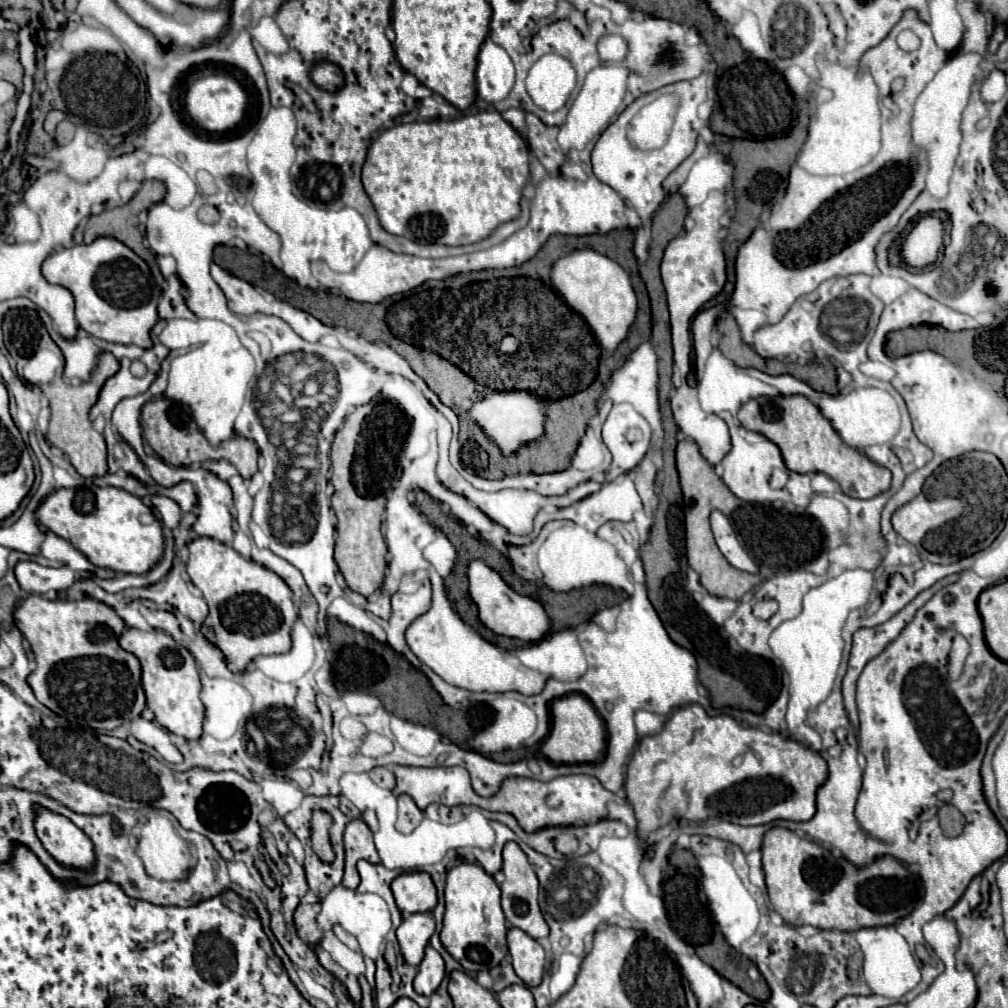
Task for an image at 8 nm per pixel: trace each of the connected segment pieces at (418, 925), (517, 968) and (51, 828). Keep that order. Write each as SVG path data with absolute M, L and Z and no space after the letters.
M422 912L404 918L400 928L396 930L396 938L406 964L418 966L422 962L424 948L432 934L434 934L434 918L430 914Z
M520 928L508 930L508 952L512 956L514 972L524 980L528 988L538 986L544 974L544 950Z
M40 808L36 816L36 834L48 854L62 866L92 870L92 840L68 818Z

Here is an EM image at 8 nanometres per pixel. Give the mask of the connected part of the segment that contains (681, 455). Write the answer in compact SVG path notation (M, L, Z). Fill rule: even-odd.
M678 442L676 448L676 468L680 474L680 486L682 486L682 494L684 494L684 510L686 510L686 556L688 556L688 564L694 572L698 572L700 576L700 584L714 596L722 596L722 598L732 598L732 600L740 600L744 594L748 594L758 582L760 576L758 574L750 574L750 572L742 572L738 568L734 568L718 550L712 530L710 530L710 522L708 516L712 510L720 510L726 516L736 510L736 506L740 506L740 498L736 498L728 486L722 482L722 478L716 476L714 468L702 458L698 446L694 442Z

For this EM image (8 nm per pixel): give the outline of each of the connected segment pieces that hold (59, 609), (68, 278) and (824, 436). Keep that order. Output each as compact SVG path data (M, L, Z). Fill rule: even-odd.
M30 594L14 612L14 620L24 638L30 642L30 648L36 656L36 670L28 676L28 684L46 708L70 722L94 730L114 730L122 726L126 720L140 716L140 712L146 706L146 696L140 680L140 660L134 654L120 648L118 638L124 632L126 624L110 606L94 598L68 602L46 600L38 594Z
M102 236L92 244L76 244L54 252L44 260L42 276L72 292L76 300L76 322L90 336L152 348L150 330L158 322L156 298L160 298L160 290L156 296L156 282L148 264L120 240Z
M760 396L746 402L738 420L744 428L764 434L772 440L782 454L784 464L800 474L806 472L822 472L836 480L844 494L852 498L874 498L890 488L892 474L888 468L878 466L866 454L860 454L856 448L848 446L832 428L832 424L820 414L818 406L814 406L806 396Z

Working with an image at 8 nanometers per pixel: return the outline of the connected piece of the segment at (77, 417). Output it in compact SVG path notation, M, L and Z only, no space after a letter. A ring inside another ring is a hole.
M102 352L100 354L100 386L94 382L84 382L78 386L66 384L66 382L52 382L52 386L48 386L48 390L44 390L44 394L50 400L50 424L48 424L48 434L46 440L60 448L72 462L72 466L78 470L78 474L82 474L84 478L94 478L94 476L104 476L108 472L106 466L106 444L104 444L104 436L100 432L94 430L92 422L88 420L88 412L94 406L94 402L98 400L98 392L102 388L102 384L114 376L118 372L120 364L118 360L110 354L110 352Z

